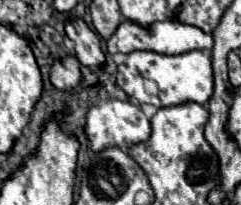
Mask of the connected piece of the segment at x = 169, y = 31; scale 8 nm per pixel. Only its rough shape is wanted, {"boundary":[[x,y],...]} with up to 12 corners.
{"boundary":[[122,20],[110,54],[152,50],[182,54],[212,48],[212,34],[178,20],[148,28]]}

